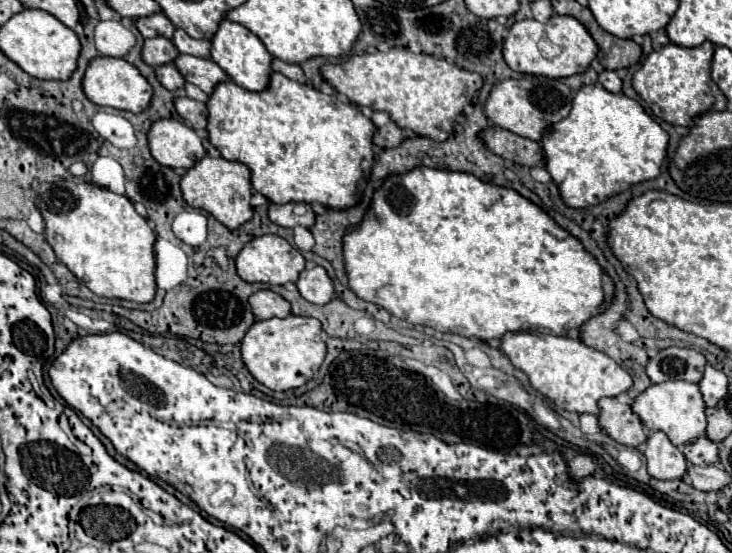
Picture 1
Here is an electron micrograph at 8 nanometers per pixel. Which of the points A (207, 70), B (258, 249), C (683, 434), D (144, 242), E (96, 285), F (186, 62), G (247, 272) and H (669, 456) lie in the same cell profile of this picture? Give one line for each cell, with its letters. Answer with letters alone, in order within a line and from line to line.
A F
B G
C
D E
H

